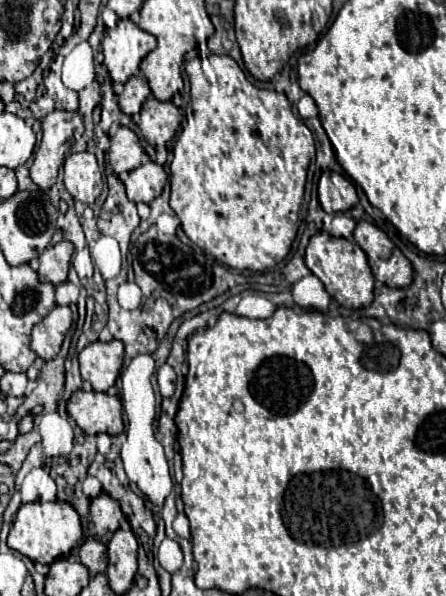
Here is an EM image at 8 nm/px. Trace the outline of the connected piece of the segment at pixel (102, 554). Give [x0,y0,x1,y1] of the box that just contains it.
[80,539,108,575]

